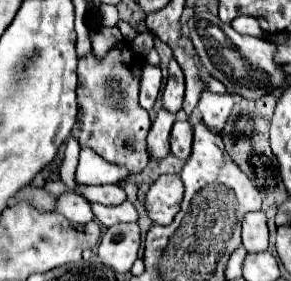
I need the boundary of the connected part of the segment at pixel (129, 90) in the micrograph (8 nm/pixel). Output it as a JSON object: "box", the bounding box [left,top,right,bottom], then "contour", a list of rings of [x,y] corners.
{"box":[71,41,151,173],"contour":[[[121,41],[111,47],[103,57],[97,57],[89,51],[79,59],[79,87],[77,87],[77,105],[79,105],[79,131],[77,125],[71,129],[71,137],[79,141],[81,147],[89,147],[111,163],[121,163],[129,167],[131,173],[141,173],[147,163],[147,133],[151,127],[149,113],[139,105],[139,79],[141,79],[143,57],[133,51],[131,43]]]}

